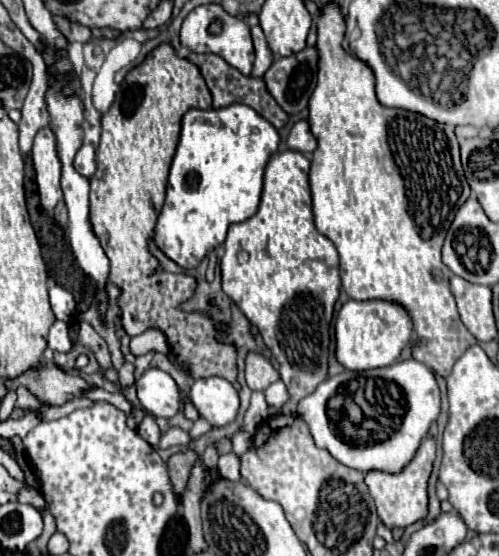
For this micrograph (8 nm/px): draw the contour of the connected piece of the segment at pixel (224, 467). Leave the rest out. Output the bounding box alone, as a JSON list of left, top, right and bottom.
[217,454,239,482]

